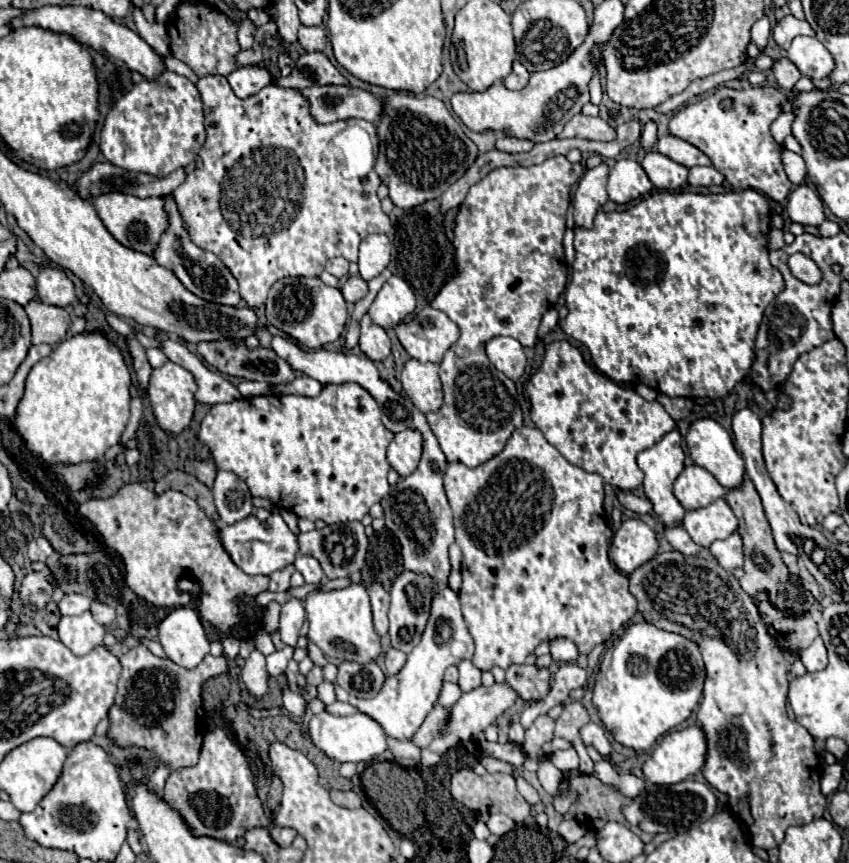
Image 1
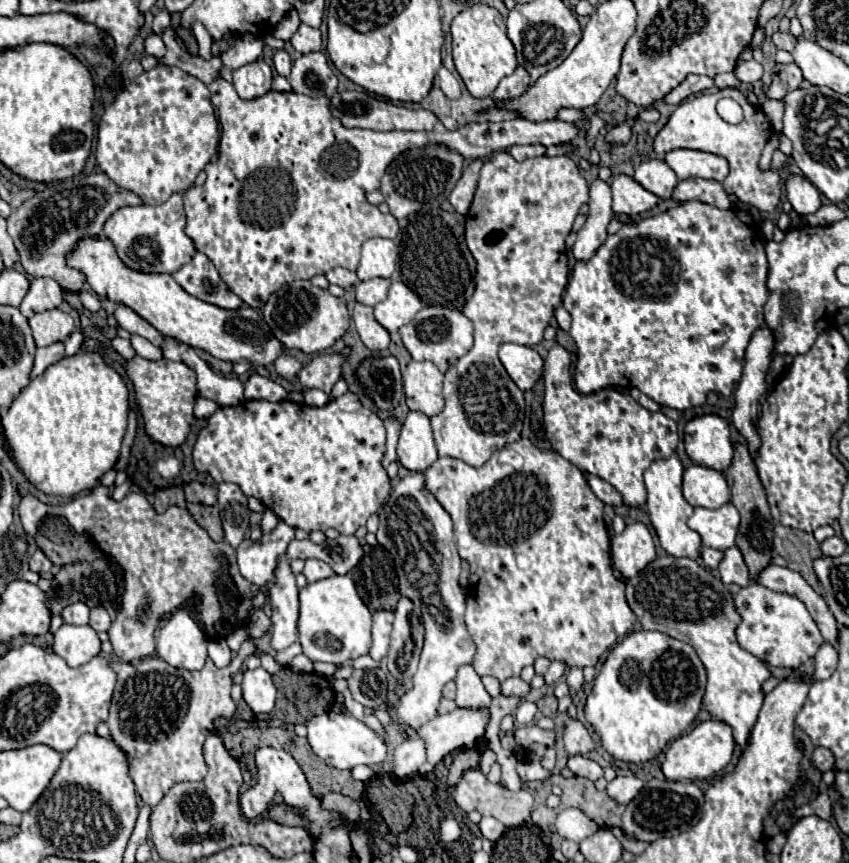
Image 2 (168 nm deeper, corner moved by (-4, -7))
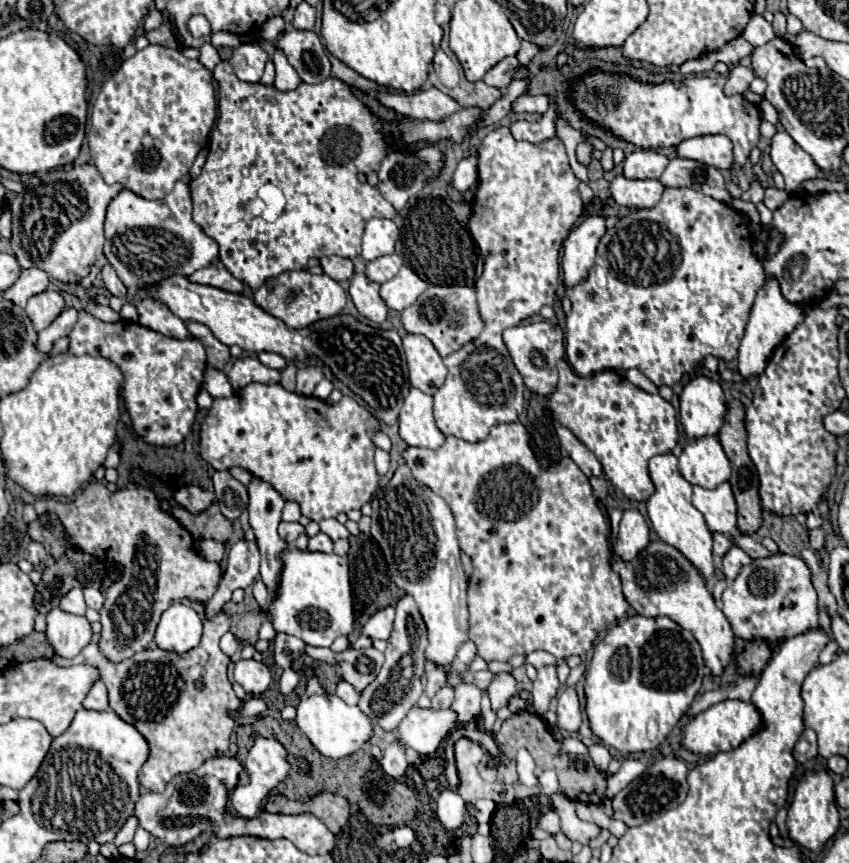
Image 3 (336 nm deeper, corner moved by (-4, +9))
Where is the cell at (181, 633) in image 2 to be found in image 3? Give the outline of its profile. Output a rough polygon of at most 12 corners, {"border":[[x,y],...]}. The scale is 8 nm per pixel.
{"border":[[178,602],[162,612],[158,648],[184,654],[202,638],[202,620]]}

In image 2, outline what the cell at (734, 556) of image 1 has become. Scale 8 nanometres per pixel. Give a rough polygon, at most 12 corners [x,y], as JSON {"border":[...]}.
{"border":[[736,546],[724,550],[718,570],[724,584],[750,584]]}

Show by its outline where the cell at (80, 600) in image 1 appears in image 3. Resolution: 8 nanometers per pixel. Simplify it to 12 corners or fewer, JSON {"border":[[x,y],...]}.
{"border":[[72,588],[60,608],[68,614],[82,616],[86,602],[82,588]]}

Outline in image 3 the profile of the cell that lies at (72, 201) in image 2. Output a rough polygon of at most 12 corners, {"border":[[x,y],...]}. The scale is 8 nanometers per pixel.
{"border":[[94,164],[30,176],[10,204],[20,268],[80,284],[120,190]]}

